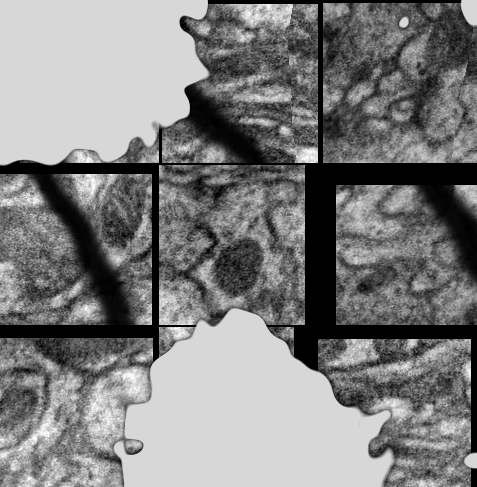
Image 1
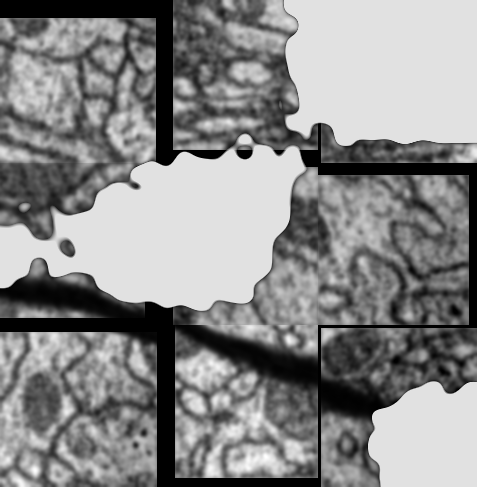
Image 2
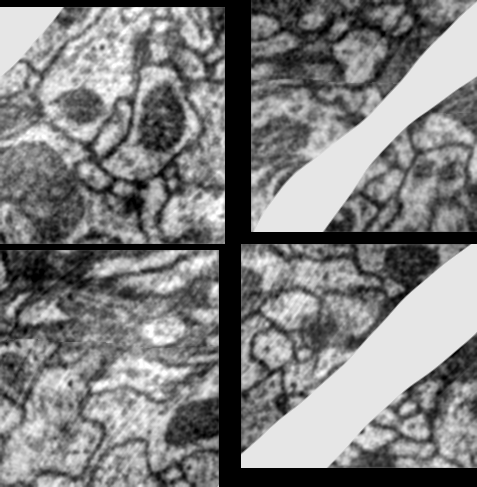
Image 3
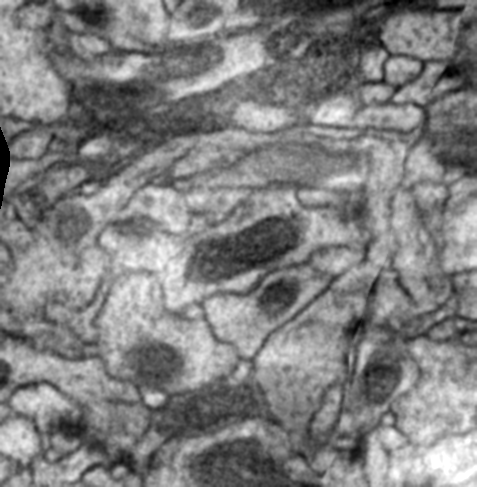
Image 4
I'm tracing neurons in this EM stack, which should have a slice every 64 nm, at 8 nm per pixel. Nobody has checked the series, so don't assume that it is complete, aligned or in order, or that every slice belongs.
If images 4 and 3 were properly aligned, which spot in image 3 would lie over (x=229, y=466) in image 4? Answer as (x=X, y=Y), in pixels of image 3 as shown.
(x=11, y=169)

